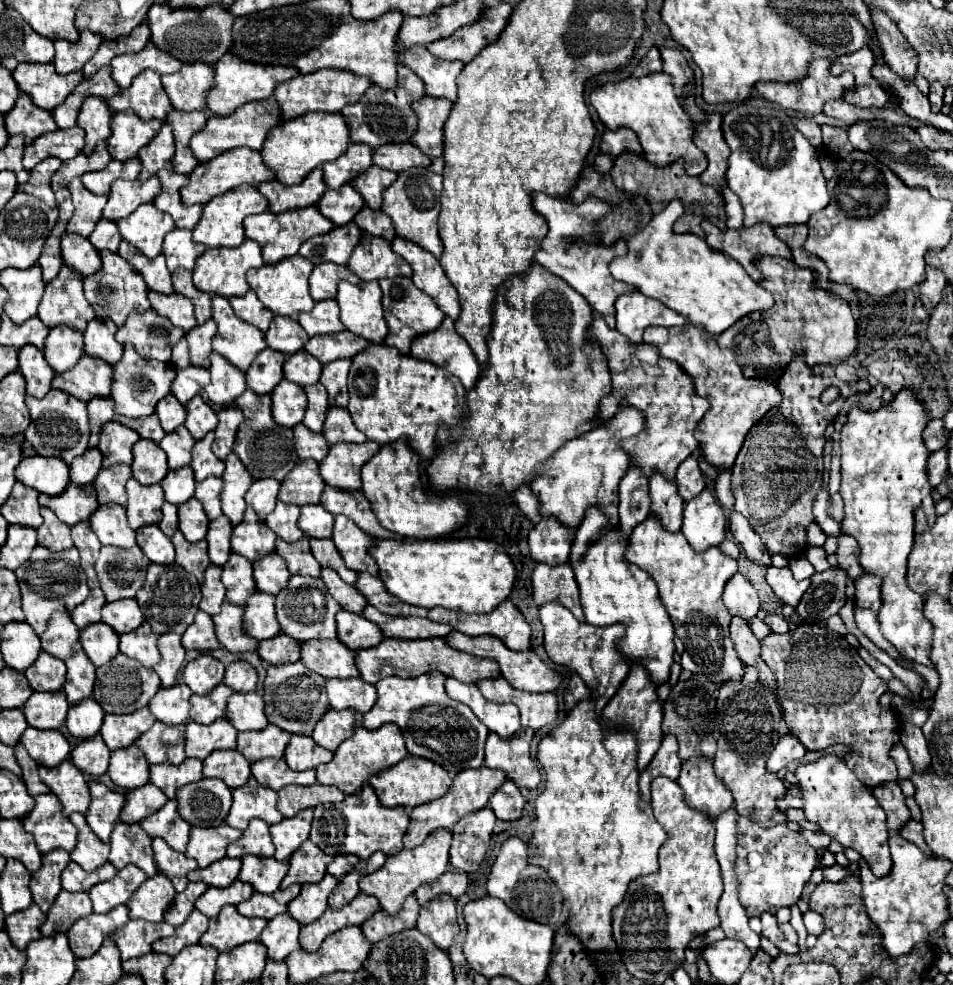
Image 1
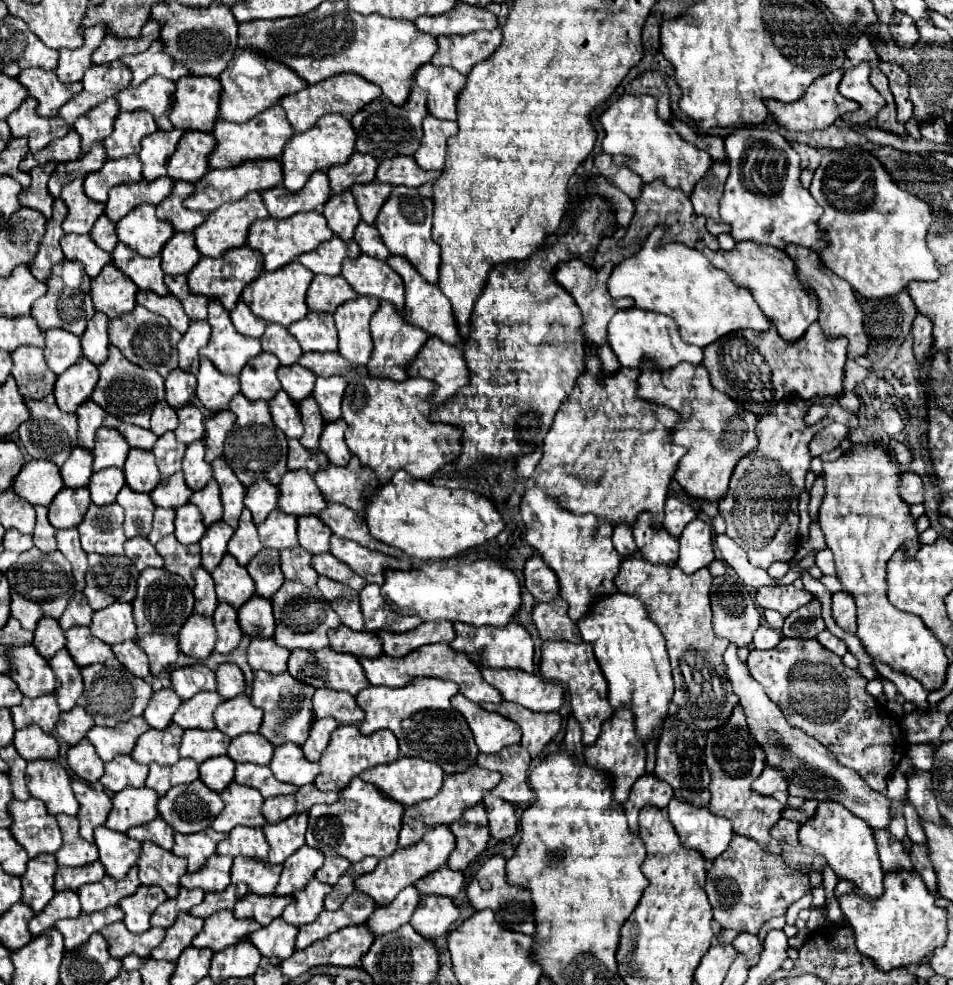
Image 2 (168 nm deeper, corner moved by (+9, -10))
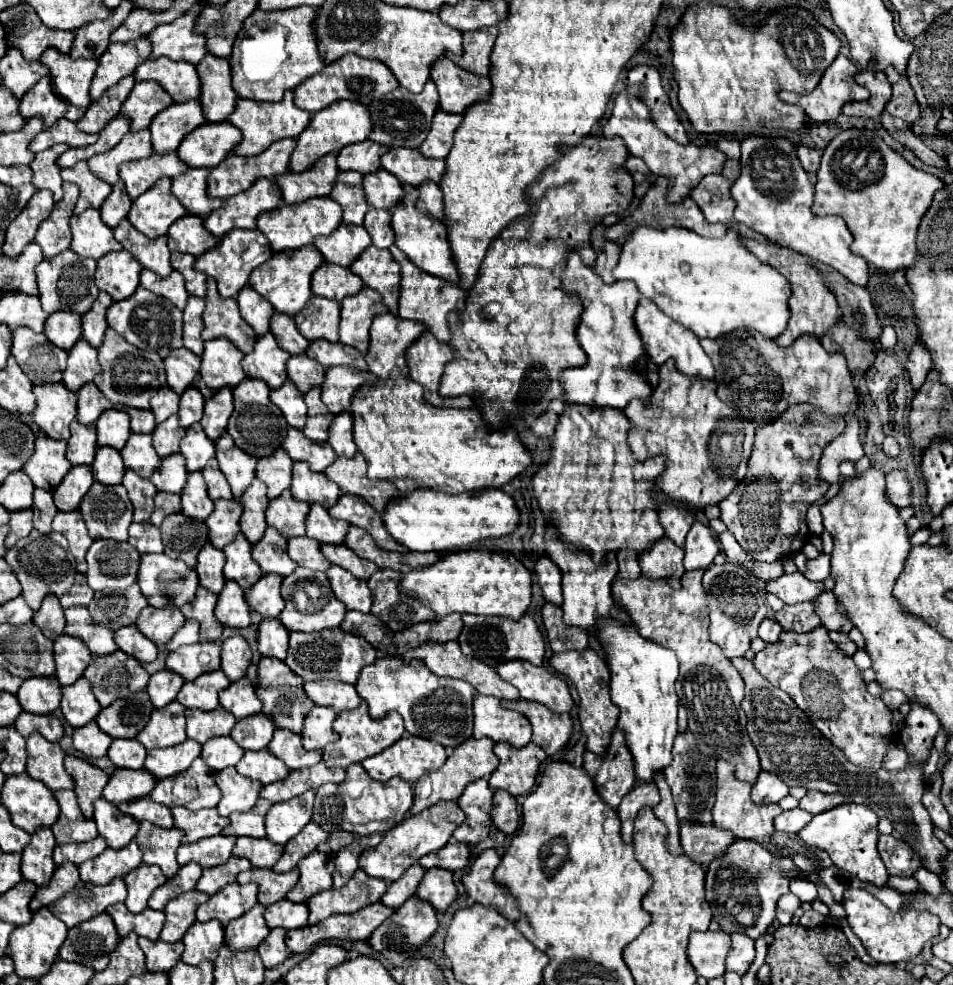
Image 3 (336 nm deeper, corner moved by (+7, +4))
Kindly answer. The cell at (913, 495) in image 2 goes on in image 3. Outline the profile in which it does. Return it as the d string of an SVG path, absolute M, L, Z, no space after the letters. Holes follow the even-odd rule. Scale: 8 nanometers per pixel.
M893 470L887 474L887 494L889 494L889 502L893 502L893 506L899 506L899 510L909 506L911 490L903 470Z

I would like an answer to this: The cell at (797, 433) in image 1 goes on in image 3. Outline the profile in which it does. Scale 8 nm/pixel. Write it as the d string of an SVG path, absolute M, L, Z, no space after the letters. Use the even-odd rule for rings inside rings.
M809 404L791 406L775 422L757 428L747 476L737 484L733 494L719 504L719 518L749 556L763 562L775 562L799 552L809 542L811 532L805 514L809 506L829 490L829 484L819 476L819 460L823 448L837 438L843 428L843 418L827 418L817 406ZM789 418L813 418L813 422L797 424Z

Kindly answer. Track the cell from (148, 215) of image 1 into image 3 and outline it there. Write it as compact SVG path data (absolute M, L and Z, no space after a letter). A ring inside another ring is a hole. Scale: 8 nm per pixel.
M161 178L151 190L133 200L129 220L149 238L167 234L169 226L185 216L185 206L171 192L171 178Z

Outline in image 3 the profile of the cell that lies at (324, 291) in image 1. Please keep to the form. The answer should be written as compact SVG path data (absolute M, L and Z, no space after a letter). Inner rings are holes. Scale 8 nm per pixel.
M323 264L321 270L313 274L311 290L315 296L331 298L341 302L345 296L353 296L363 288L361 278L353 274L349 268L341 268L337 264Z

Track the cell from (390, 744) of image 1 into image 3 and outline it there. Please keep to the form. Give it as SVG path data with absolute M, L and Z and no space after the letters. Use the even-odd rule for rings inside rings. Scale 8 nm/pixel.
M363 700L355 710L341 712L333 722L333 730L339 734L339 742L333 742L323 750L323 762L327 766L341 766L341 768L347 768L349 764L355 762L363 762L365 758L383 752L405 734L403 719L398 712L392 711L385 718L374 720L369 716Z

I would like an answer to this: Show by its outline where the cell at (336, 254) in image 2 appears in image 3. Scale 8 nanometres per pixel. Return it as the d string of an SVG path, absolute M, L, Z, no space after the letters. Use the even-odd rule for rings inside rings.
M341 224L333 234L315 238L315 246L323 254L325 262L351 266L355 258L371 244L371 238L363 226Z

